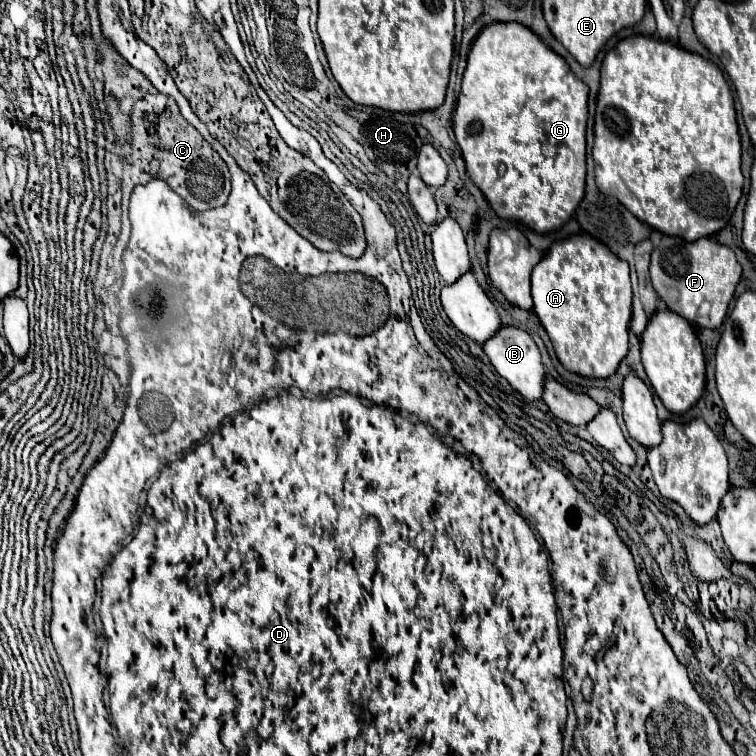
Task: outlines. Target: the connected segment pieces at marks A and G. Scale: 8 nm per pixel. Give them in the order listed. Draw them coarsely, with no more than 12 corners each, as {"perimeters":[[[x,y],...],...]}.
{"perimeters":[[[588,234],[532,272],[566,370],[608,378],[628,352],[630,270]],[[520,24],[474,40],[452,128],[492,210],[584,198],[588,86]]]}

